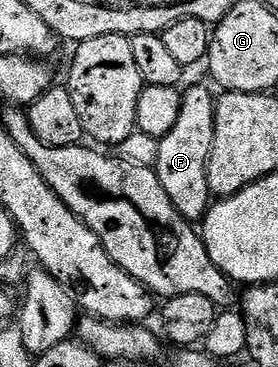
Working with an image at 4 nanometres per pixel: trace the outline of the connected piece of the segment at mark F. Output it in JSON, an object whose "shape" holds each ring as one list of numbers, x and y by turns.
{"shape":[[191,86,188,90,184,89,182,95,181,116,177,116,177,124,169,128,167,135,159,139,157,160,153,164,153,169,157,180,161,180,161,188,165,188,173,208,181,212,186,222,199,224,213,205,207,175,207,157,213,148,217,98,203,86]]}

